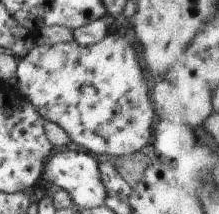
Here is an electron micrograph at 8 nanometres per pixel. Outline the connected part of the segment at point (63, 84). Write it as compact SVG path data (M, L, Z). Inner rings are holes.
M114 29L101 41L89 46L79 45L75 40L43 47L33 45L27 55L18 60L16 82L19 93L45 120L59 125L75 145L85 147L89 154L113 157L150 150L152 145L155 134L153 125L157 117L151 99L151 87L143 74L133 39Z

